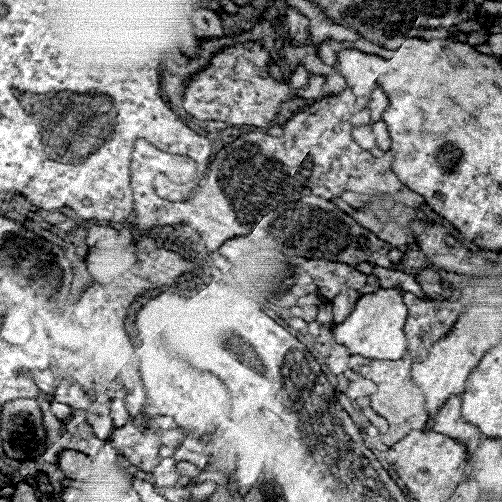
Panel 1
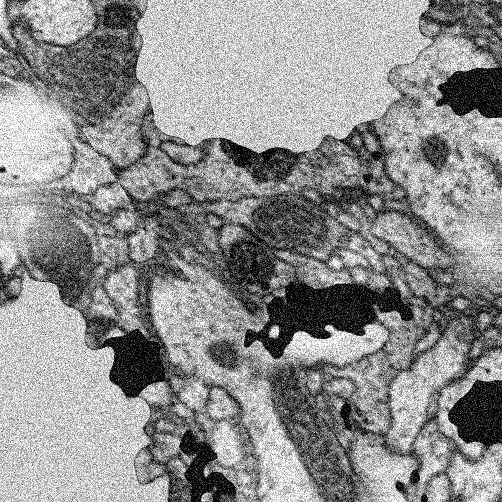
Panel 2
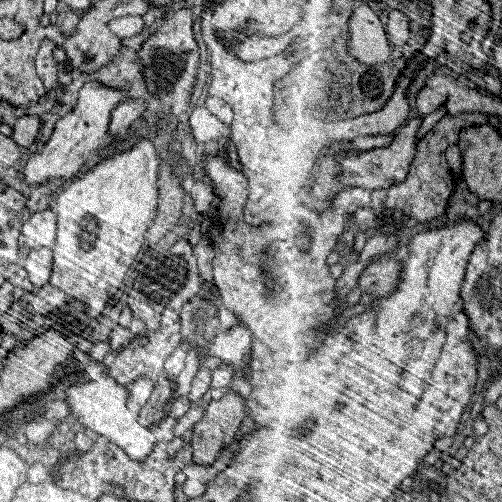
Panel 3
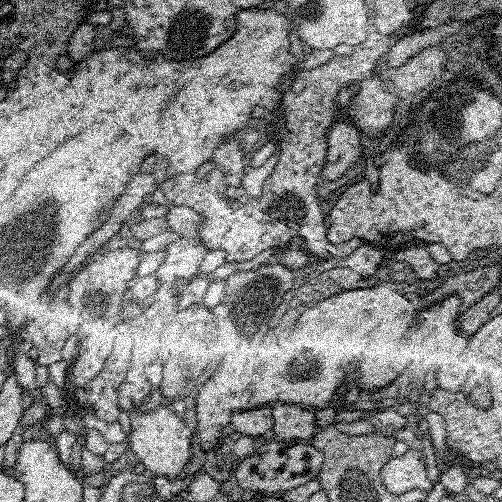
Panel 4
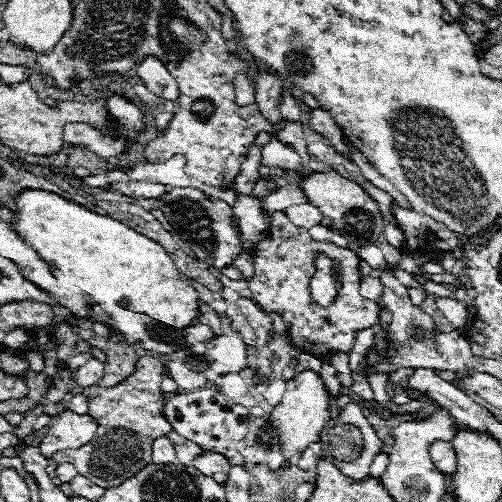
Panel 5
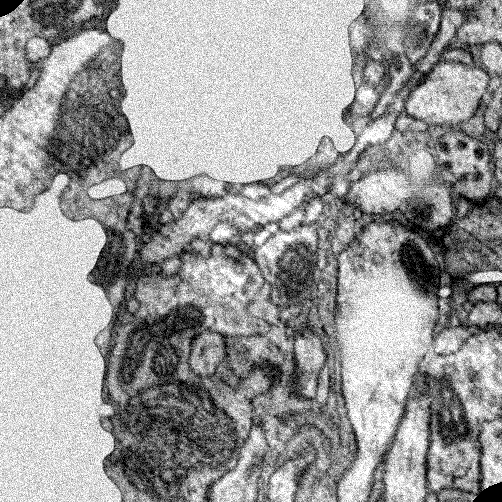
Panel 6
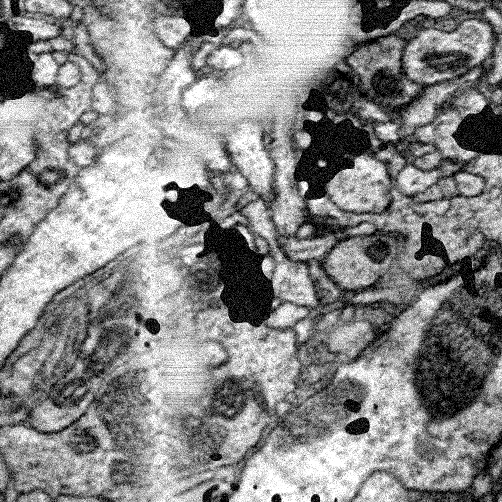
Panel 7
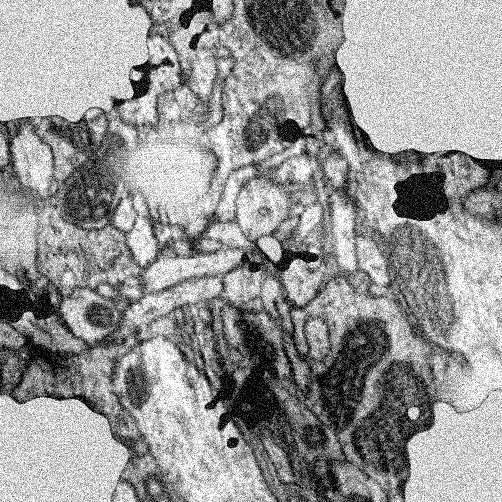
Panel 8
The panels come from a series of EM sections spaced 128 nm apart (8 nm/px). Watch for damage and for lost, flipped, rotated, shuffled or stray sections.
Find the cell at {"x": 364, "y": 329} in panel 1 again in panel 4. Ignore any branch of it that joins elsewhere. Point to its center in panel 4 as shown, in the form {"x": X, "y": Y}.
{"x": 164, "y": 446}

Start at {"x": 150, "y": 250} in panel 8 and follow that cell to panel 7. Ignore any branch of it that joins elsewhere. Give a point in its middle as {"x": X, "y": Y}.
{"x": 303, "y": 140}

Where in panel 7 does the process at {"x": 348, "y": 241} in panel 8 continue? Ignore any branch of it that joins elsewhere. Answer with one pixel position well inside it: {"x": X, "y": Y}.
{"x": 353, "y": 338}

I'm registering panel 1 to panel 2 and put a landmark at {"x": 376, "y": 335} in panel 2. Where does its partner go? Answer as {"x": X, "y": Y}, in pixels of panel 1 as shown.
{"x": 394, "y": 336}

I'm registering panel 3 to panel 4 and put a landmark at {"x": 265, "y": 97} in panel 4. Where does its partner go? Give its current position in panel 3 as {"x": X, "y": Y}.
{"x": 410, "y": 232}

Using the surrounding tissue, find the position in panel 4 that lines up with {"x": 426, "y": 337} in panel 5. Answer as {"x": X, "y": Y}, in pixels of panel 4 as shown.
{"x": 17, "y": 402}

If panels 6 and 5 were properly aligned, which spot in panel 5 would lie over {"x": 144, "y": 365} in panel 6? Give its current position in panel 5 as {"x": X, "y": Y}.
{"x": 178, "y": 31}

